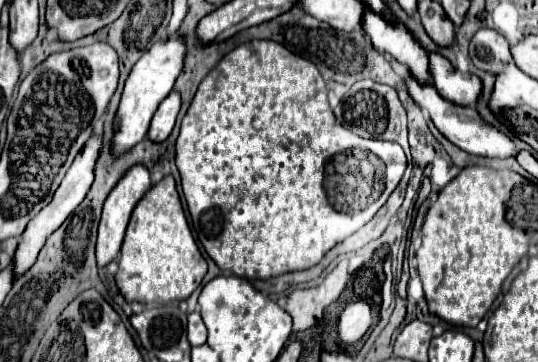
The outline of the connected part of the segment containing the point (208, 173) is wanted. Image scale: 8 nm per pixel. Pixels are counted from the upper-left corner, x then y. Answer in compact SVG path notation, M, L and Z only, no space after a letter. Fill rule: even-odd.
M251 40L237 46L203 78L181 122L175 162L191 222L205 252L221 270L247 280L265 280L319 264L333 246L377 214L397 188L407 166L399 144L365 140L339 126L329 108L327 86L317 66L271 40ZM353 148L365 148L385 164L385 192L381 192L381 200L373 208L361 208L361 212L345 216L325 196L325 160L333 160L337 152L353 152Z

